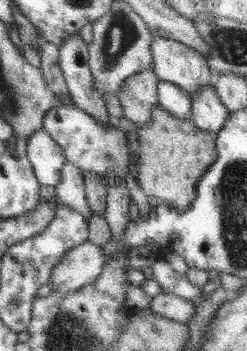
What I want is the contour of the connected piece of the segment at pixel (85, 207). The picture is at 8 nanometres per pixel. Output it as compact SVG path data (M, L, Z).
M66 161L61 169L61 181L55 187L56 203L80 211L89 220L93 214L85 197L84 177L77 165Z

